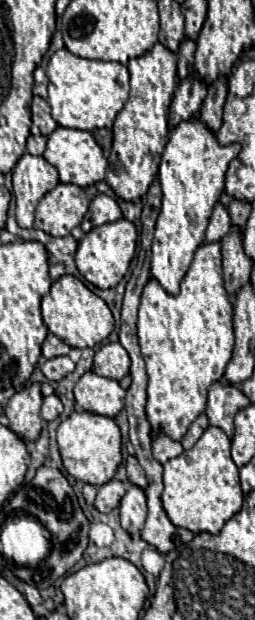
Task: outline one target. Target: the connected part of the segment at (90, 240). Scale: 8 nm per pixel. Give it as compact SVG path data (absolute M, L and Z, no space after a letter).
M124 217L118 221L112 221L112 223L104 223L100 227L92 227L84 235L84 239L78 243L78 251L74 255L78 271L82 273L82 277L88 283L92 283L100 289L116 287L118 281L126 275L130 261L136 253L136 239L138 239L138 233L136 233L134 223L130 223Z

